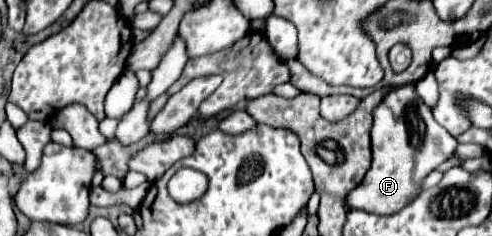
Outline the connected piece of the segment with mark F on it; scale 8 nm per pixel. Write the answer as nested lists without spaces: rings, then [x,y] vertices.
[[[415,84],[399,86],[389,92],[373,112],[371,130],[373,158],[361,184],[347,196],[349,208],[367,210],[373,214],[393,214],[411,204],[421,192],[421,184],[441,162],[457,148],[457,140],[435,122],[431,108],[415,94]]]

